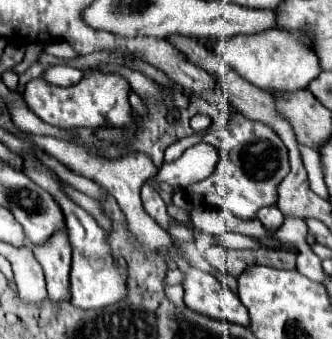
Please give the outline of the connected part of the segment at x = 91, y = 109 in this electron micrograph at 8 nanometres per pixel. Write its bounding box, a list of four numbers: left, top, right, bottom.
[25,71,131,129]

